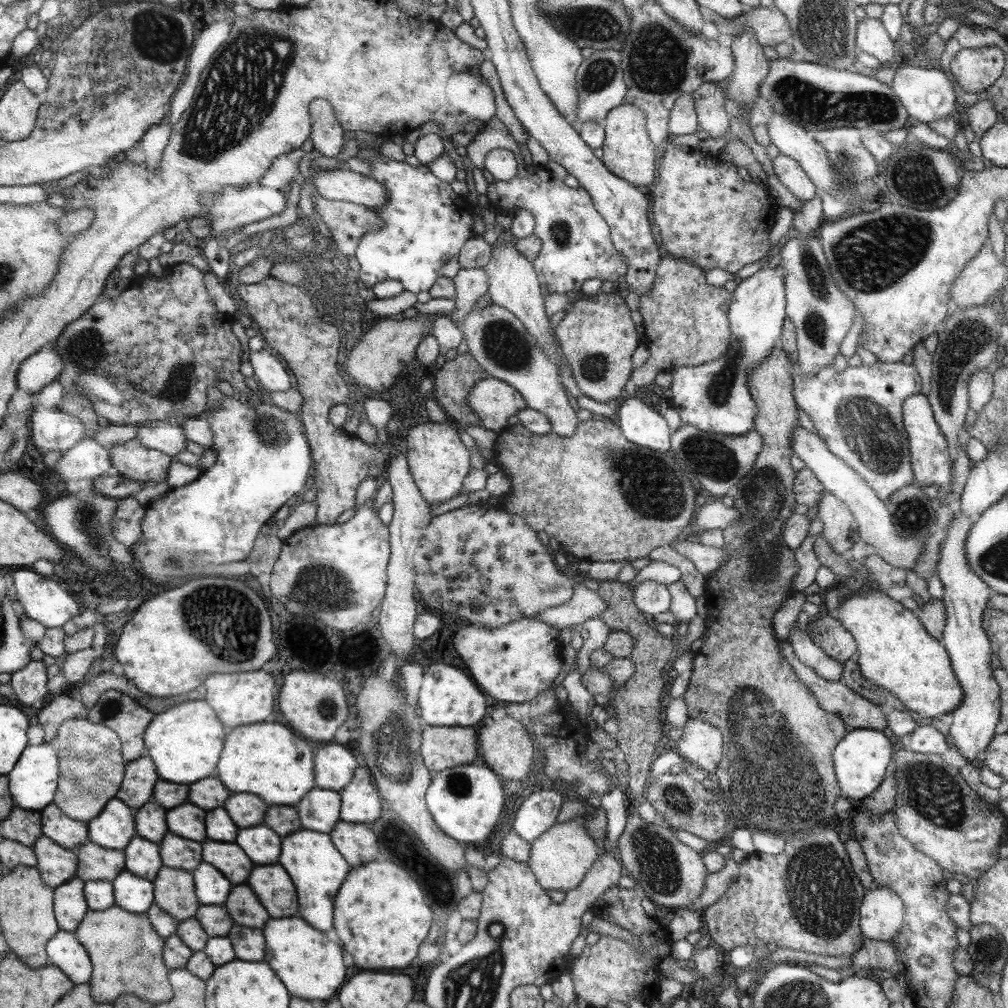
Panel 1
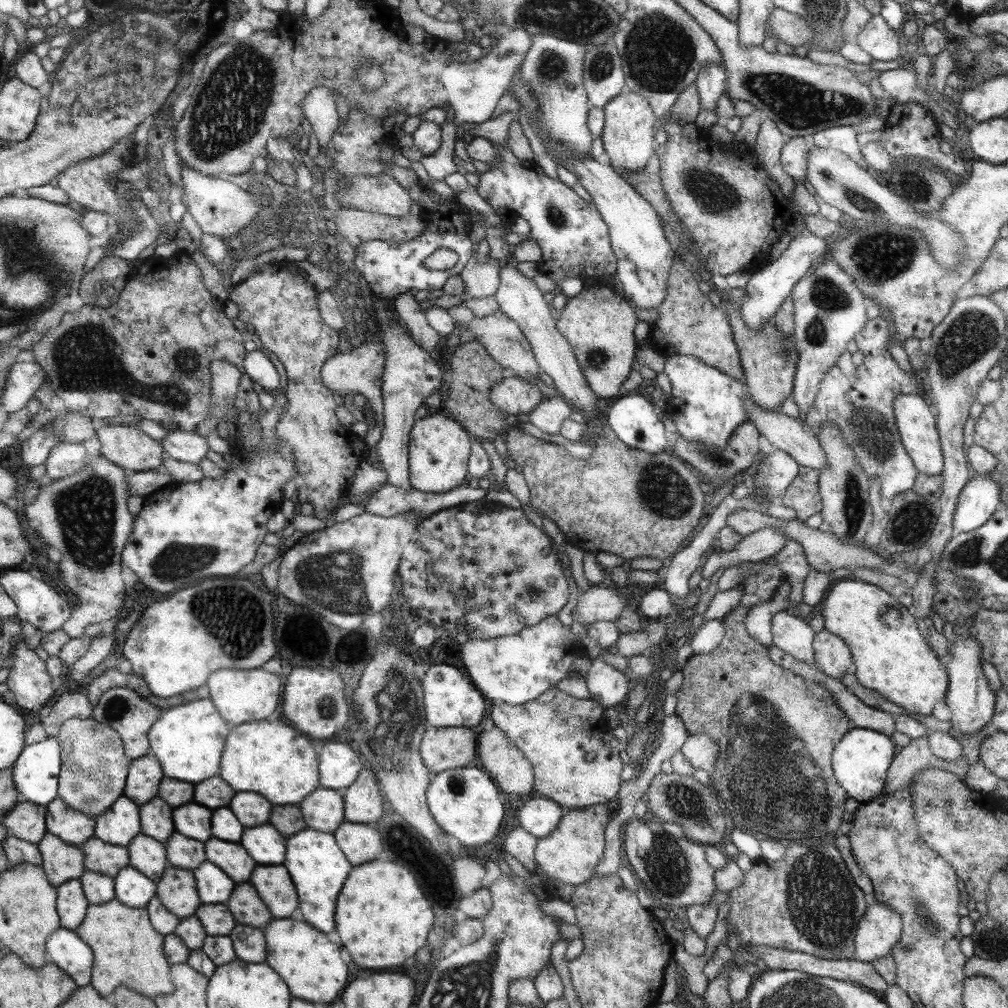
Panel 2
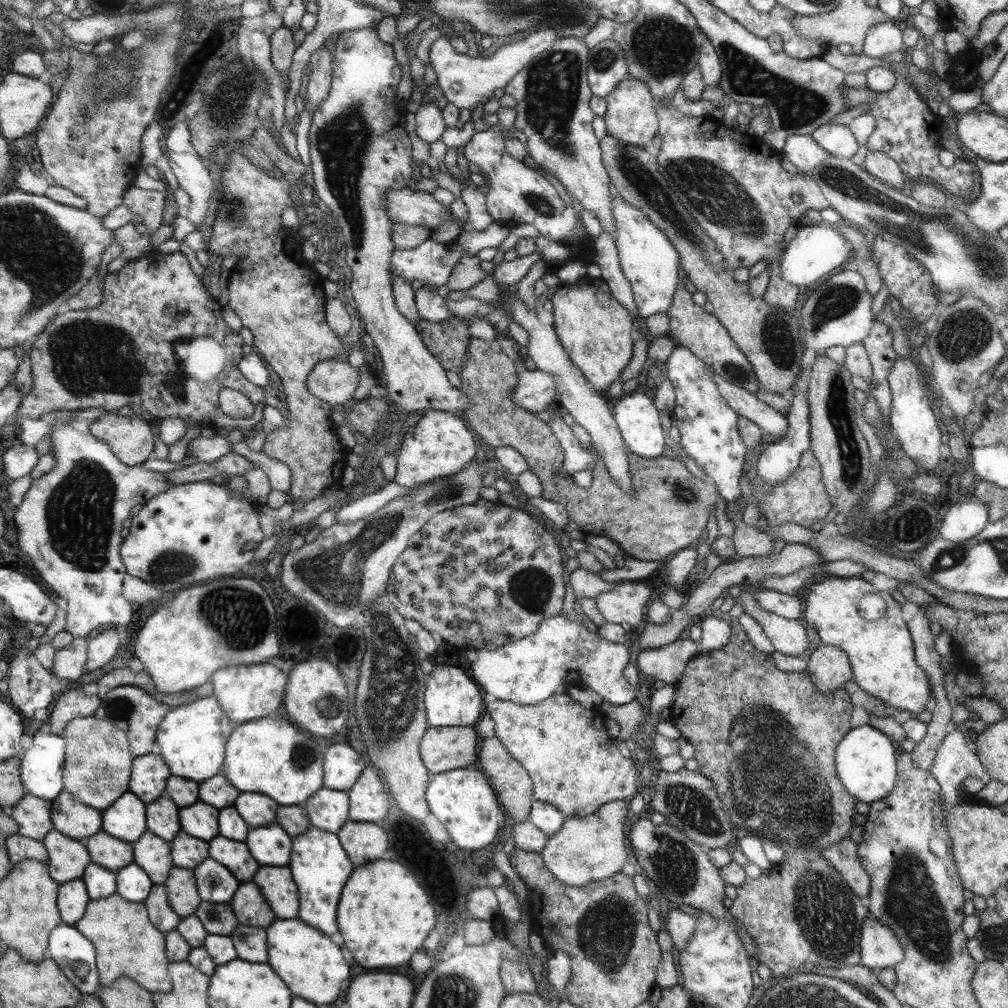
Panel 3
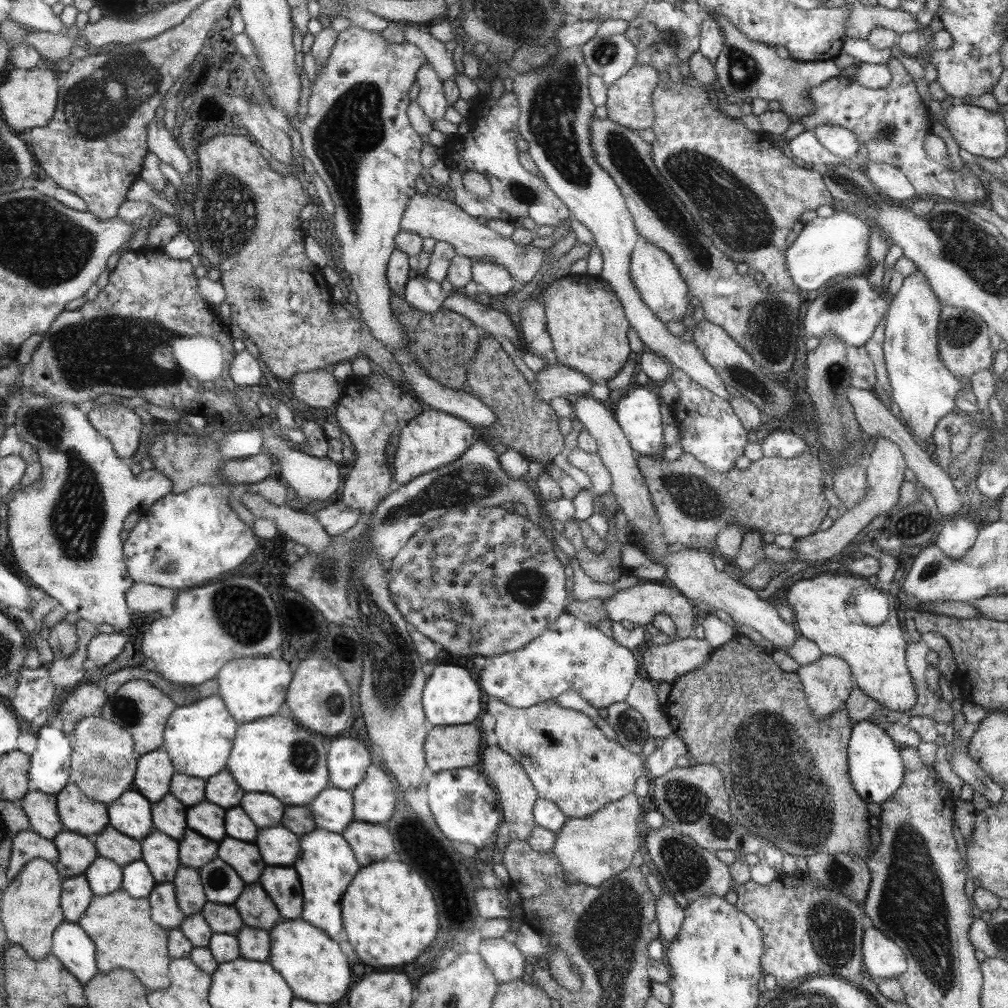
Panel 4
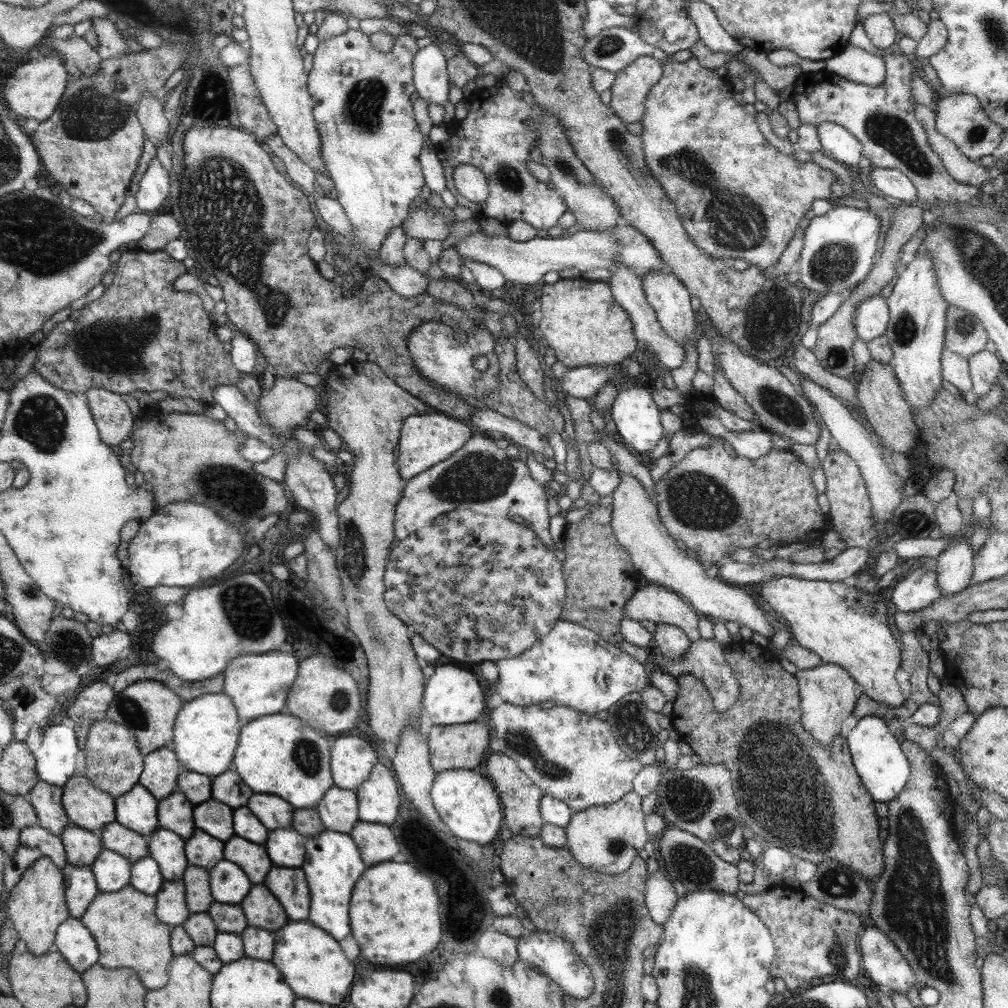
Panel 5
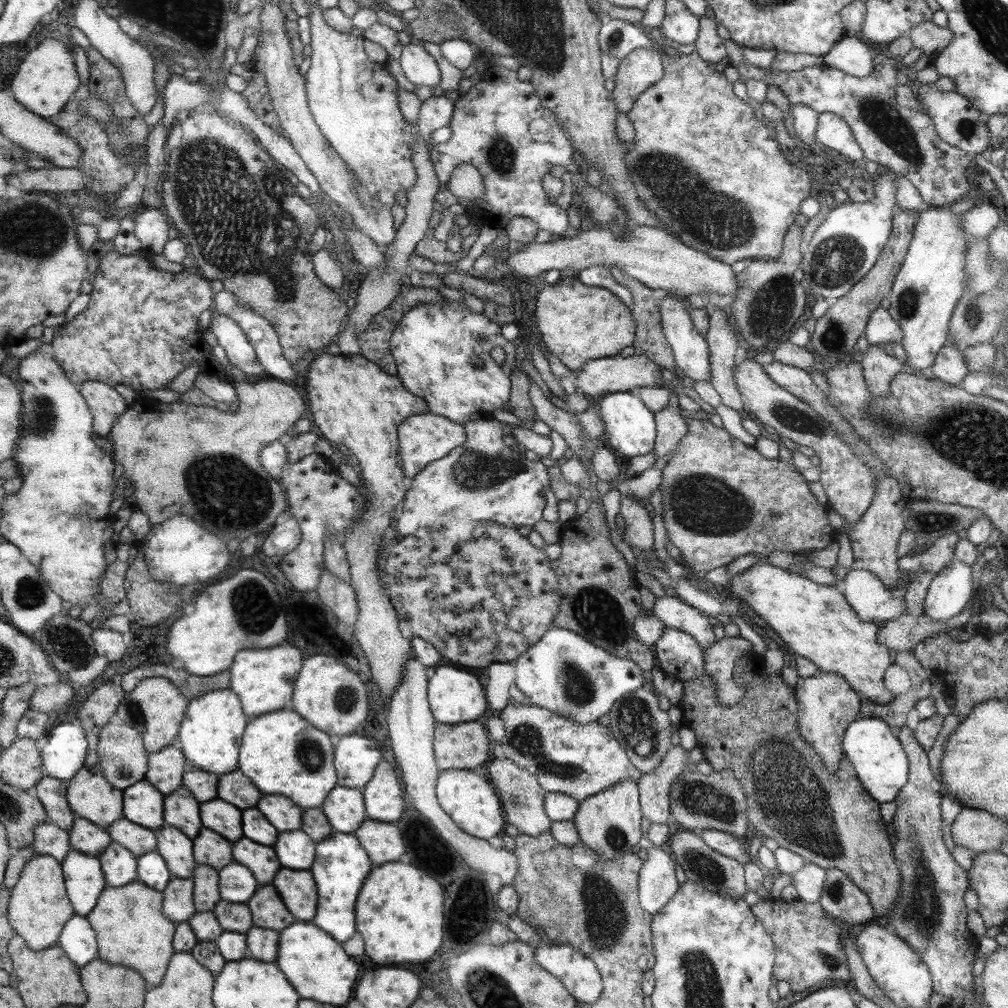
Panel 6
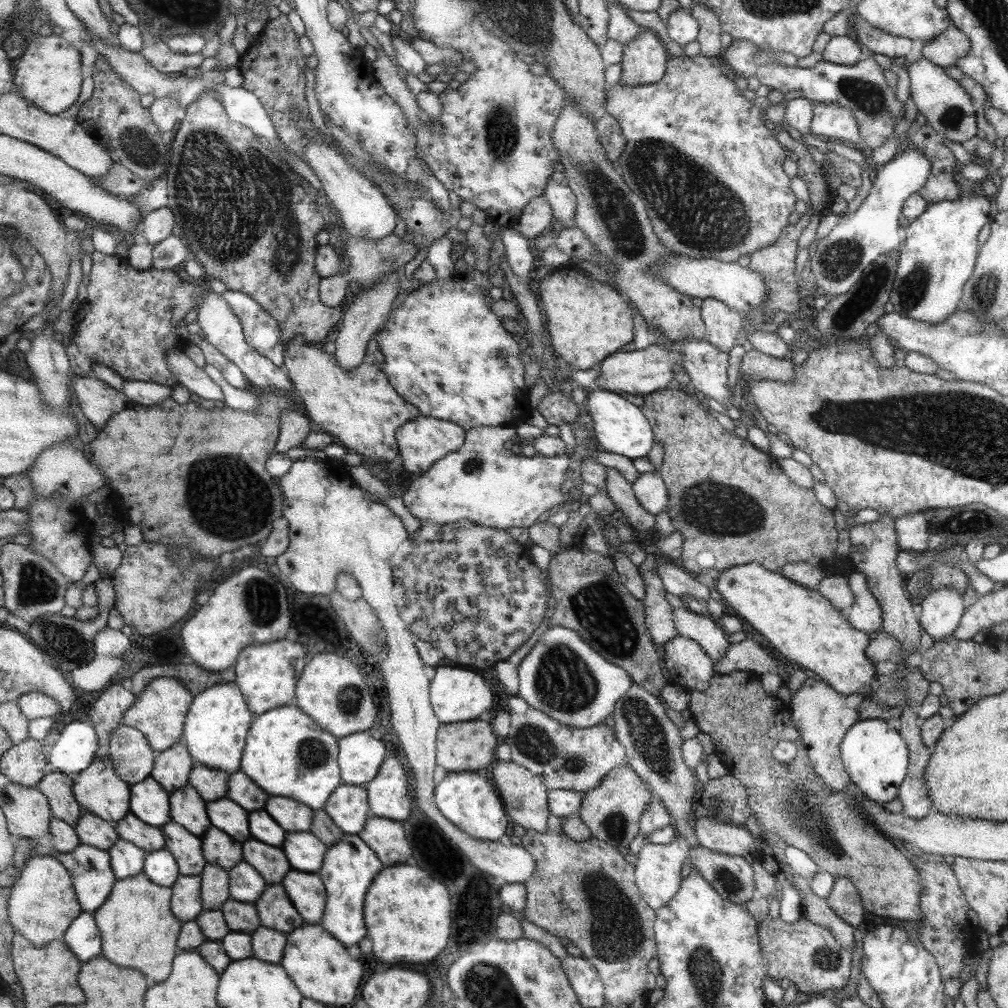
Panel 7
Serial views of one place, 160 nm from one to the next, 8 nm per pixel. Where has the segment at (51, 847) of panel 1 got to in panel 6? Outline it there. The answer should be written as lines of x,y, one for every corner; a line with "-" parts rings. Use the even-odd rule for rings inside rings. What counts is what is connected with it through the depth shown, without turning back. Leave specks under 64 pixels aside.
76,817
74,830
70,831
72,850
99,857
114,842
107,828
83,817

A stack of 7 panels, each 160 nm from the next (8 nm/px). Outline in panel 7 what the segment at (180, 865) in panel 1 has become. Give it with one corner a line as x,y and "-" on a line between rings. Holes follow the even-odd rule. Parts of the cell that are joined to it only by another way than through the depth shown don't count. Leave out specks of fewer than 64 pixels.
213,825
205,830
200,840
203,842
204,859
209,864
228,870
243,860
243,844

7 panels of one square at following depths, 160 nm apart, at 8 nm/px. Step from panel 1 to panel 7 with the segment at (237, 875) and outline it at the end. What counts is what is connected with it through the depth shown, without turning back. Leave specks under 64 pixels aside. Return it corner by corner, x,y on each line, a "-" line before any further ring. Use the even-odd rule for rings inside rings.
252,838
243,843
243,861
248,861
271,885
281,883
292,869
281,848
262,844

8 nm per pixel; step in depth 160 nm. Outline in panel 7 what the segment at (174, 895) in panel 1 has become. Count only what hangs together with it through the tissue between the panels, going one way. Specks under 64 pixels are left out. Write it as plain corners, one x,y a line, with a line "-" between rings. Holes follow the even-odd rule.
208,862
201,871
200,897
204,911
220,911
224,902
231,898
228,871

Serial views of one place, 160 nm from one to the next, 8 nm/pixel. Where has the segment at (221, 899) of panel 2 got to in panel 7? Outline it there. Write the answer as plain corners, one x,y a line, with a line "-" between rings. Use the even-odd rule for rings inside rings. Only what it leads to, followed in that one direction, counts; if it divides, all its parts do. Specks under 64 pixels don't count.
242,860
227,871
229,877
228,889
233,900
253,903
263,894
267,882
248,861

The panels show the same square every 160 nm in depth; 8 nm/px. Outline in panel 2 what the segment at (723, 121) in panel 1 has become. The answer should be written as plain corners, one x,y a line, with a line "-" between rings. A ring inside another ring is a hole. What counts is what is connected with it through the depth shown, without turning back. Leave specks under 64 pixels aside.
705,63
701,66
694,83
701,108
713,111
717,100
726,90
725,80
722,65

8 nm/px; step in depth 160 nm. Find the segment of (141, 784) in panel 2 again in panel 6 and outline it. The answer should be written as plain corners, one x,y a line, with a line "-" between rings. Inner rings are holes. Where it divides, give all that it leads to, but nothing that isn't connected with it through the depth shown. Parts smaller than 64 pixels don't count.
171,744
159,752
148,753
148,773
144,780
164,796
169,796
182,787
188,768
184,753
176,744

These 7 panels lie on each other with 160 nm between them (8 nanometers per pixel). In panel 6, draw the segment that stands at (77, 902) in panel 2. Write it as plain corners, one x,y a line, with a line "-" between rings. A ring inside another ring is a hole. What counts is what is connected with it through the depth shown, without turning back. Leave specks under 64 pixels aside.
72,850
62,862
68,895
76,915
88,917
108,887
100,857

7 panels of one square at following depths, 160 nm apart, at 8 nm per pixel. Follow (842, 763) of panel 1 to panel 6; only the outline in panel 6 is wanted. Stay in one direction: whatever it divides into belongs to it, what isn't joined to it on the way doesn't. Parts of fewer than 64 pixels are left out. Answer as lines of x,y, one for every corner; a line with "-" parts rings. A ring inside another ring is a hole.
857,718
848,724
843,738
843,758
853,766
860,784
867,790
872,800
878,804
892,802
900,793
900,789
908,783
908,757
902,744
889,732
887,724
879,718

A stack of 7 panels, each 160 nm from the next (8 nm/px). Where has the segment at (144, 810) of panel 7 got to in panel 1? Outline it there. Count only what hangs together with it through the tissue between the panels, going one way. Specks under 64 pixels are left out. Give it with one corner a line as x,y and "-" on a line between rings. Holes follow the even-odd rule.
113,798
105,807
104,812
89,821
90,842
102,848
125,851
127,845
136,837
135,813
128,808
123,800

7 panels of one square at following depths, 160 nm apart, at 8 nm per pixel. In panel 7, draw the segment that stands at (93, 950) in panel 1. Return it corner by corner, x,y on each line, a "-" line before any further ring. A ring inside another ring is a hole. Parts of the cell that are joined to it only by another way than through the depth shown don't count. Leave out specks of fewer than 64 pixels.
143,873
117,881
109,900
100,910
94,913
103,940
105,940
105,954
109,960
125,968
137,969
145,972
145,976
161,982
168,978
172,970
172,960
176,958
175,940
179,938
181,921
173,916
171,910
172,888
162,887
150,881

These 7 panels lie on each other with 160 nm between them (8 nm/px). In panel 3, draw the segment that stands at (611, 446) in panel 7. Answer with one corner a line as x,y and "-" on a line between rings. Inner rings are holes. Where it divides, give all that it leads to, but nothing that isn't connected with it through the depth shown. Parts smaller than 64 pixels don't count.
633,390
623,394
613,405
616,424
627,450
648,459
665,456
668,453
665,445
665,437
669,437
668,428
661,424
660,412
657,412
653,397
653,394
645,390

